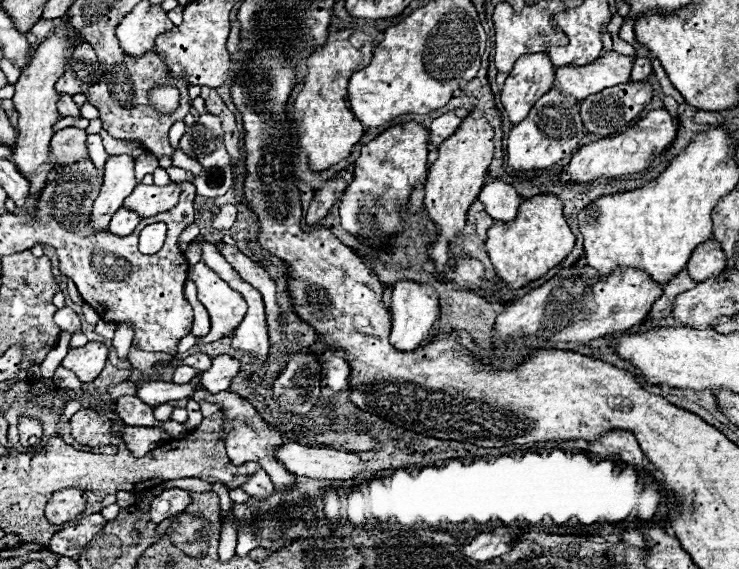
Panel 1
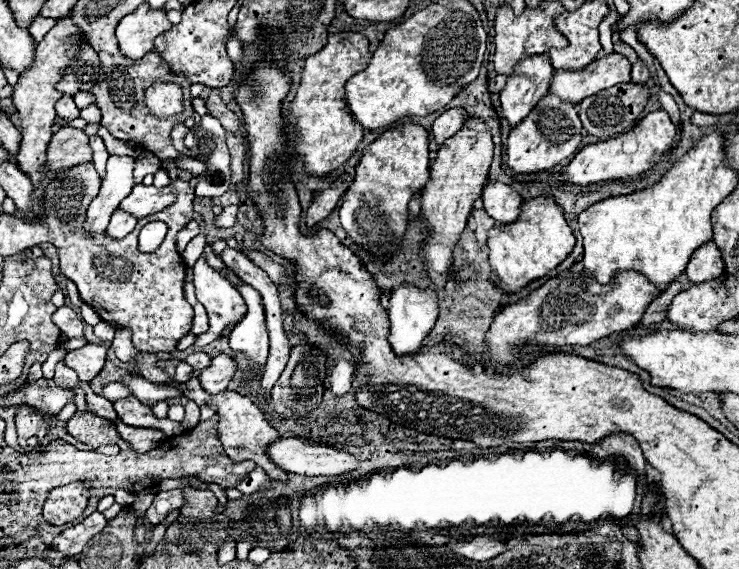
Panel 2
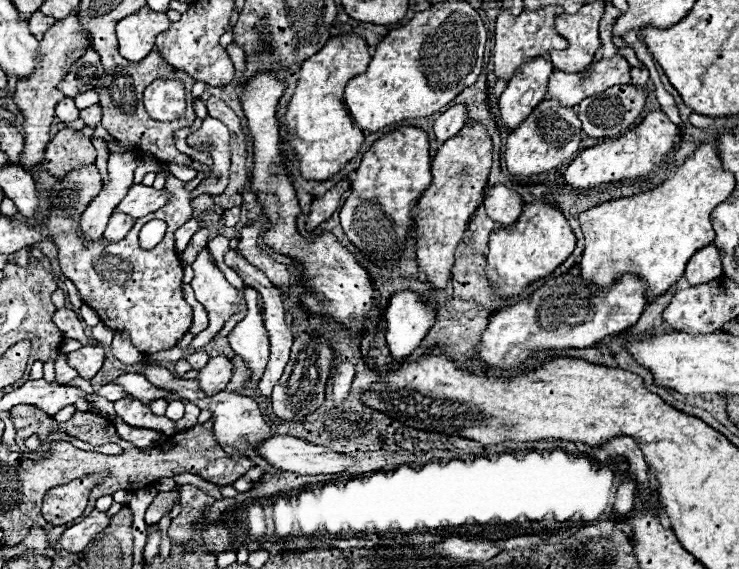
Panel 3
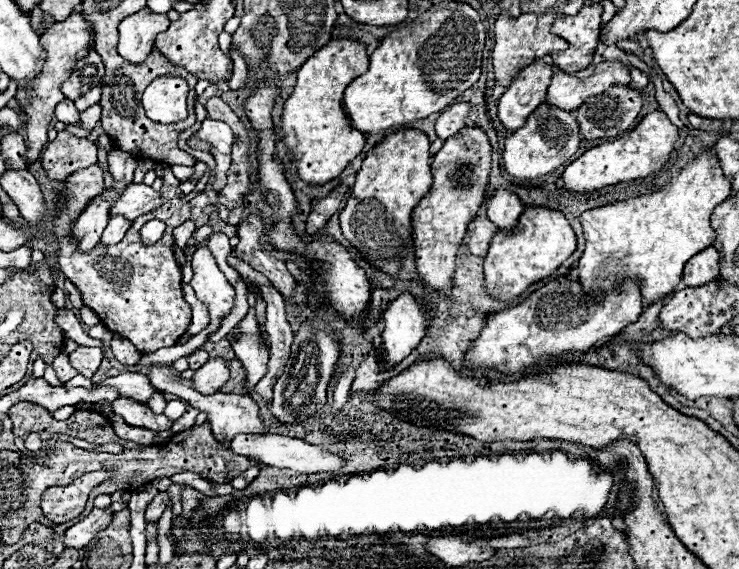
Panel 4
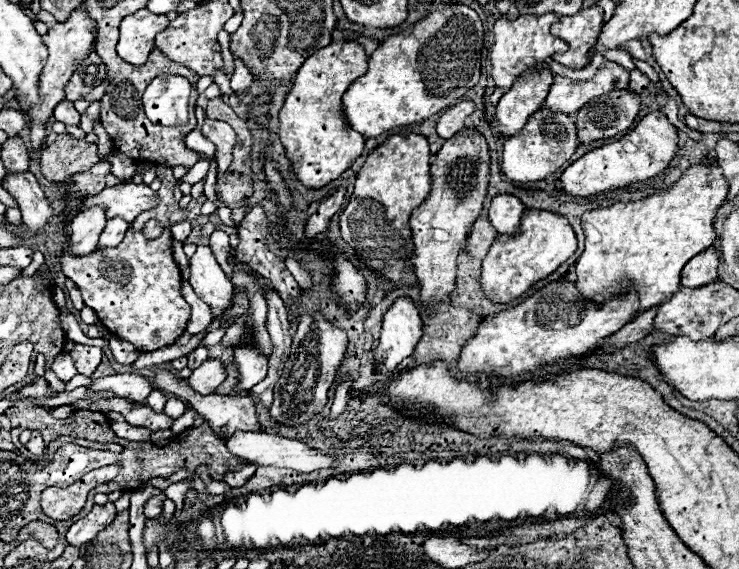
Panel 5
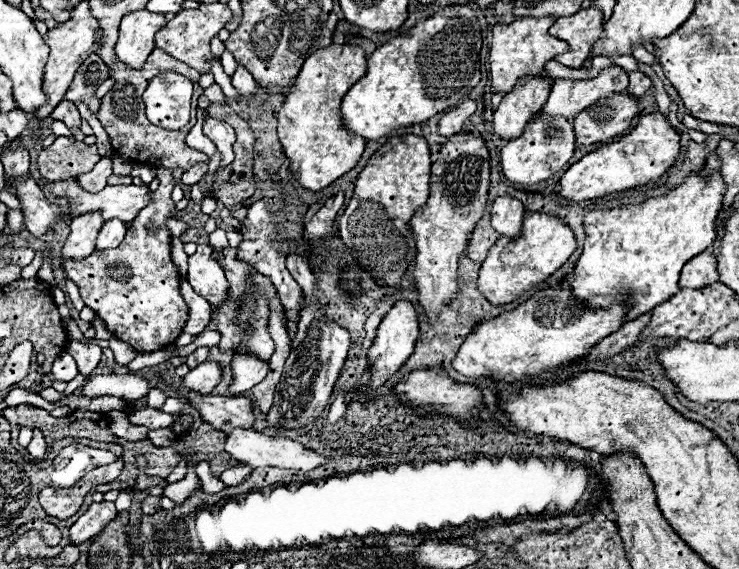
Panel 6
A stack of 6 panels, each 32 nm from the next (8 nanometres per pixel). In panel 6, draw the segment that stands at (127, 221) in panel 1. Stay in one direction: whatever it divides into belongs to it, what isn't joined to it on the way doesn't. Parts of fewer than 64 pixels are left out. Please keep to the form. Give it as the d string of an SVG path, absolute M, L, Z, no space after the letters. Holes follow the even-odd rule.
M108 220L98 234L96 250L116 248L124 240L124 234L126 234L126 224L122 220Z

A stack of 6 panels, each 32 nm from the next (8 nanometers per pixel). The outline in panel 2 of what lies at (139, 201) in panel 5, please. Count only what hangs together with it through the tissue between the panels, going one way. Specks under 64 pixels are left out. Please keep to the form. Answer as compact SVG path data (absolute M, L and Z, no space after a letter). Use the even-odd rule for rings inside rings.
M136 184L130 192L130 196L126 196L120 204L120 210L126 210L138 218L156 214L168 206L172 206L172 202L176 202L176 188L172 186L164 186L164 188L156 188L156 186L144 186L144 184Z

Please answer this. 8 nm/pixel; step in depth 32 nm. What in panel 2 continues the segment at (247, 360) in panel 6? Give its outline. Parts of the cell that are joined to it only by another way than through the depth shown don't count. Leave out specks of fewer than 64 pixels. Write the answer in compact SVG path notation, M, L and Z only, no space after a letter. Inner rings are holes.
M244 282L232 284L232 286L238 288L242 298L246 300L248 312L228 336L230 346L236 352L242 352L244 356L248 356L258 368L262 368L268 358L268 330L266 330L266 318L264 318L260 292L256 292L250 284L244 284Z

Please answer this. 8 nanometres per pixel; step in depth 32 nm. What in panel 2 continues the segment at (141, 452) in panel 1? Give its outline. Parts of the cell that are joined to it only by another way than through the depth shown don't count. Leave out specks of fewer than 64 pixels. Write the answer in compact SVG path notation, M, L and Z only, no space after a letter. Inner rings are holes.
M116 420L116 428L118 428L118 434L138 454L140 452L148 452L148 448L156 448L156 444L160 444L160 440L166 438L166 434L156 430L156 428L136 428L136 426L124 424L122 420Z

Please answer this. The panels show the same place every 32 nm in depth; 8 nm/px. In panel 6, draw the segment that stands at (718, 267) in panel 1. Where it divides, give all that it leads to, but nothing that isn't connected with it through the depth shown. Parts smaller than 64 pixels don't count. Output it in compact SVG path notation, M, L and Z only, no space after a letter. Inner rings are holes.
M712 248L704 250L702 254L694 256L680 274L680 288L706 288L712 282L718 282L718 272L716 272L716 256Z

